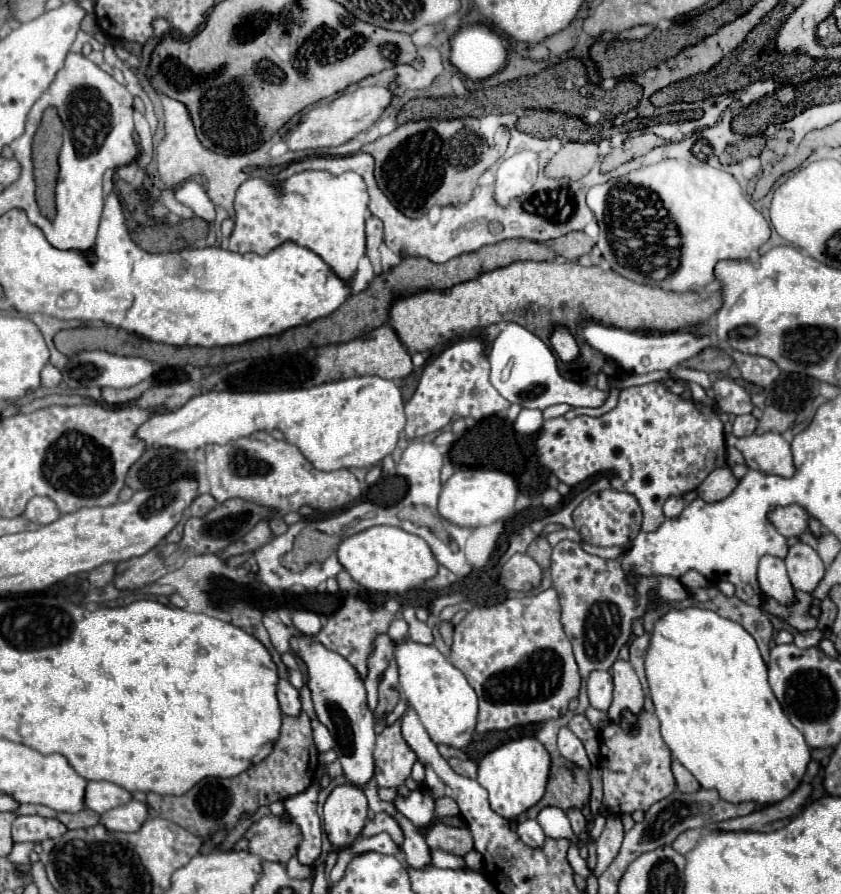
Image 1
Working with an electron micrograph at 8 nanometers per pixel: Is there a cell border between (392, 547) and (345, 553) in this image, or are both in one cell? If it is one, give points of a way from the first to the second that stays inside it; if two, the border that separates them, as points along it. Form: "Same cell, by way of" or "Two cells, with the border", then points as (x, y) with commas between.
Same cell, by way of (378, 561), (347, 547)

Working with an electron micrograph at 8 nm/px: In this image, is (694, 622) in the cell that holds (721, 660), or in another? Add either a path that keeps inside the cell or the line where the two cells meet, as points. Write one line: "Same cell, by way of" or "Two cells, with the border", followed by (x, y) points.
Same cell, by way of (714, 665), (702, 647), (694, 637)

